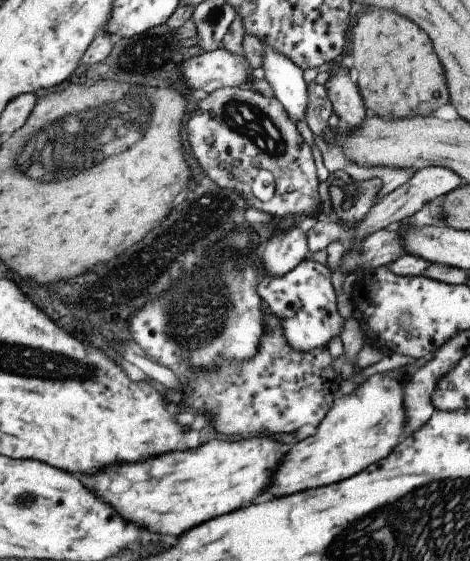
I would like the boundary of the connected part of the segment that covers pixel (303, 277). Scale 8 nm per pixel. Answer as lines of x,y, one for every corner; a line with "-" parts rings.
307,257
281,277
261,277
255,291
263,303
281,318
281,325
289,345
297,351
325,348
334,335
340,335
345,319
339,314
339,298
331,284
331,270

